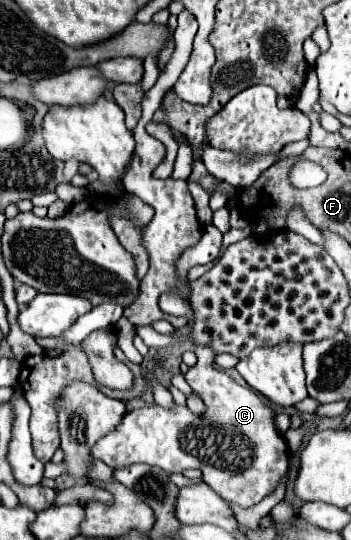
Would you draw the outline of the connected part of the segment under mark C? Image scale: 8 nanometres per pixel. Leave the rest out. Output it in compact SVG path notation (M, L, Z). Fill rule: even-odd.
M194 347L198 365L188 369L186 383L202 397L206 415L194 415L188 407L168 411L164 407L142 407L126 413L122 425L94 445L92 453L112 469L132 463L148 463L162 467L166 473L182 473L184 469L200 469L204 481L228 503L254 507L270 491L288 469L288 445L274 425L274 411L262 399L234 383L214 365L216 353L208 347ZM234 463L234 471L232 471ZM244 463L244 465L238 465Z

